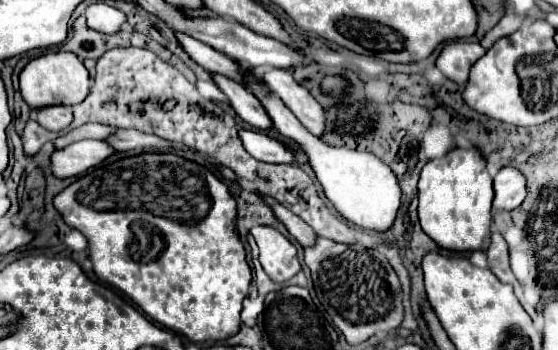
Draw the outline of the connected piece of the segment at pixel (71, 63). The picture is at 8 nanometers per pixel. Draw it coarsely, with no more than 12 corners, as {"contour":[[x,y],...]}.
{"contour":[[73,52],[41,54],[19,88],[35,106],[73,106],[89,72]]}

